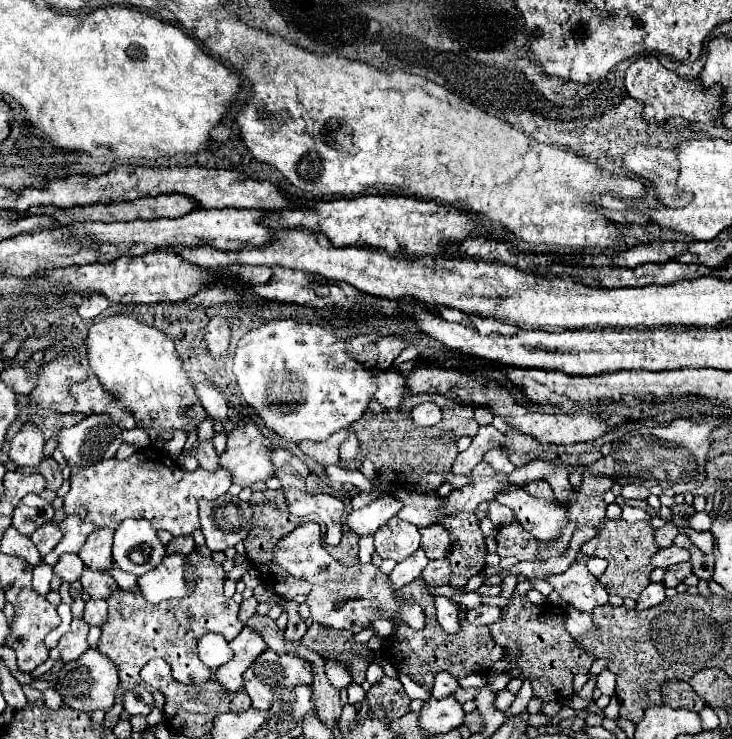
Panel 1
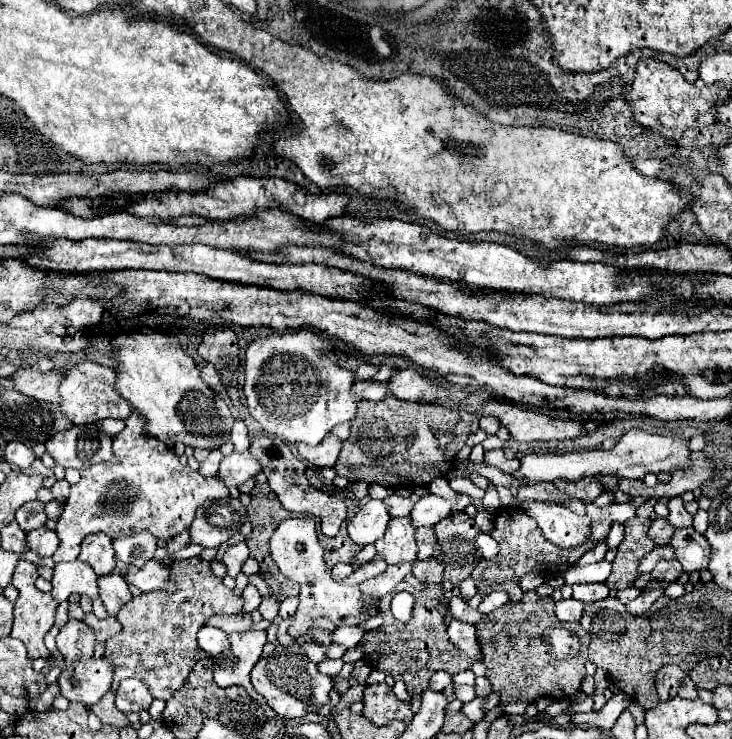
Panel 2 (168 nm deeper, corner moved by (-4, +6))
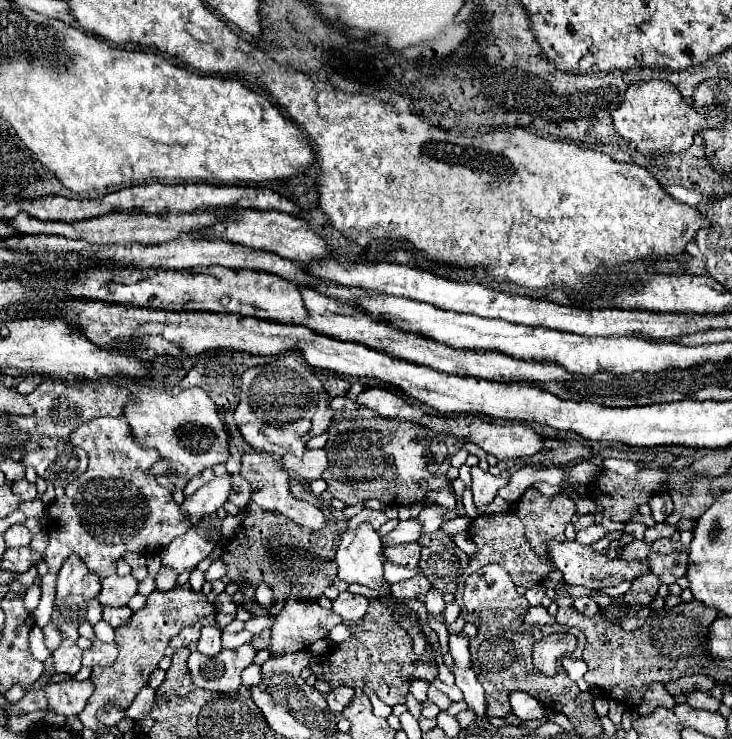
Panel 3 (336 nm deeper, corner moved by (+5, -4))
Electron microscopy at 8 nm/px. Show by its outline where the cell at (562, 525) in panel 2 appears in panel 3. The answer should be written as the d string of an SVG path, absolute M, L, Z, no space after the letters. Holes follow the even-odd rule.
M549 540L547 542L547 552L549 552L549 560L555 564L555 568L559 568L563 572L563 578L567 584L581 584L587 588L605 588L605 586L617 586L625 580L633 582L635 578L651 572L651 568L643 562L643 560L609 560L607 556L597 556L597 552L591 546L583 546L577 540L565 540L565 542L557 542L557 540Z

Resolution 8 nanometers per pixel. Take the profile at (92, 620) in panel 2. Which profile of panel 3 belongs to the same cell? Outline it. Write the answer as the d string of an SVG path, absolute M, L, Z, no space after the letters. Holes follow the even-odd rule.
M93 638L93 646L83 652L83 666L95 668L95 666L109 666L117 658L117 644L105 644Z

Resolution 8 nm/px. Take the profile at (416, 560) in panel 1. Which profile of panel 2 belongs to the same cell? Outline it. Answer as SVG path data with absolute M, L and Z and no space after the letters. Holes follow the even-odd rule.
M412 564L388 566L382 574L374 576L370 580L364 580L358 588L360 588L360 592L364 592L368 596L382 598L382 596L390 594L404 580L404 576L408 576L408 574L412 574Z

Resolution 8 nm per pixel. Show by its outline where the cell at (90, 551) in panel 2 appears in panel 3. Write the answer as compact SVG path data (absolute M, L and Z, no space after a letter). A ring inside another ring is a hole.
M71 554L57 576L57 598L51 620L59 626L61 636L77 640L77 626L85 620L87 602L101 590L99 576L93 574L77 554Z

